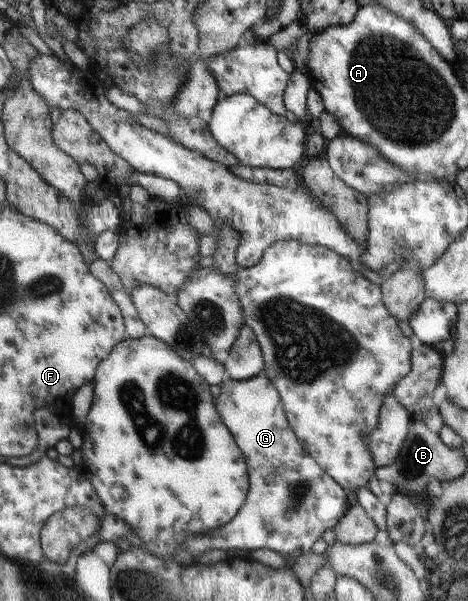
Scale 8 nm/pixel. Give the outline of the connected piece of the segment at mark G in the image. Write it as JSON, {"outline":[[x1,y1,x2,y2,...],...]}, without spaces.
{"outline":[[259,376,241,381,230,379,220,386,221,394,217,396,216,406,220,409,221,418,228,426,228,430,236,439,237,446,242,450,251,485,247,491,244,507,227,525,220,526,215,531,189,534,189,538,184,538,180,548,198,556,207,550,269,548,293,559,311,552,313,543,321,538,323,532,332,529,340,518,348,513,346,488,341,488,340,483,305,450,288,421,284,403,274,383,266,377]]}

